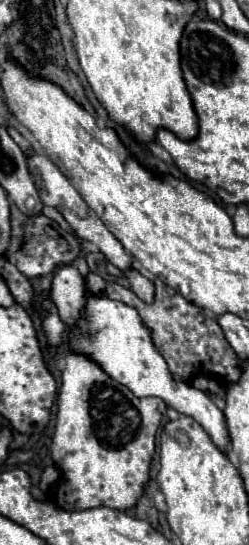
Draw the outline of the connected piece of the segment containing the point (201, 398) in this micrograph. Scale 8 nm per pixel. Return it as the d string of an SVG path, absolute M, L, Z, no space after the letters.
M88 295L84 317L82 317L82 321L78 321L78 325L74 329L68 329L60 321L56 307L48 299L44 299L44 307L50 309L50 313L44 317L44 331L48 335L50 345L58 345L58 347L64 345L76 353L86 353L88 357L98 361L98 365L102 365L102 369L106 369L106 373L110 377L114 377L118 383L126 385L136 397L152 395L152 397L164 399L166 405L174 407L178 413L188 415L194 421L198 421L220 451L224 451L224 453L228 451L230 435L228 435L228 425L226 425L224 413L212 403L208 393L204 393L184 381L172 379L164 357L154 347L152 331L146 327L146 323L142 321L142 317L138 315L138 311L134 307L128 307L120 301L112 301L106 295Z

